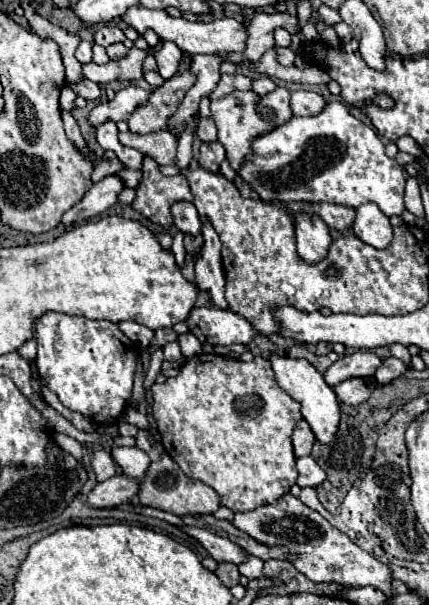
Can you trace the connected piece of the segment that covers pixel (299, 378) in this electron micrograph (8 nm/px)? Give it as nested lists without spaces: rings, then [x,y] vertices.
[[[271,353],[269,355],[271,367],[275,371],[275,379],[277,383],[283,387],[285,393],[289,393],[295,401],[301,403],[301,413],[305,417],[305,421],[311,425],[317,441],[321,443],[329,443],[335,437],[335,431],[339,427],[339,401],[335,391],[323,381],[323,375],[303,357],[289,357],[289,355],[279,355],[279,353]]]

